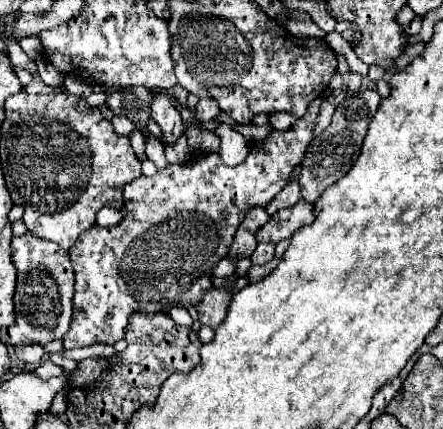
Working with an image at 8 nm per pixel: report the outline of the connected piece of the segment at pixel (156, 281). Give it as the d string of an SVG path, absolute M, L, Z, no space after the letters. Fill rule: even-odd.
M324 97L314 99L306 115L290 131L272 131L266 139L250 143L250 153L240 167L228 167L218 153L202 153L182 165L166 165L152 177L138 177L124 187L124 207L128 209L118 227L100 229L90 227L80 235L78 243L70 249L70 261L76 273L74 283L74 315L70 331L64 335L64 347L86 347L94 343L116 343L124 339L124 327L136 311L168 313L172 307L190 307L200 303L204 293L212 287L212 269L226 255L234 241L236 229L254 205L266 207L274 195L290 181L292 171L302 163L308 143L312 141L314 127L320 115Z

